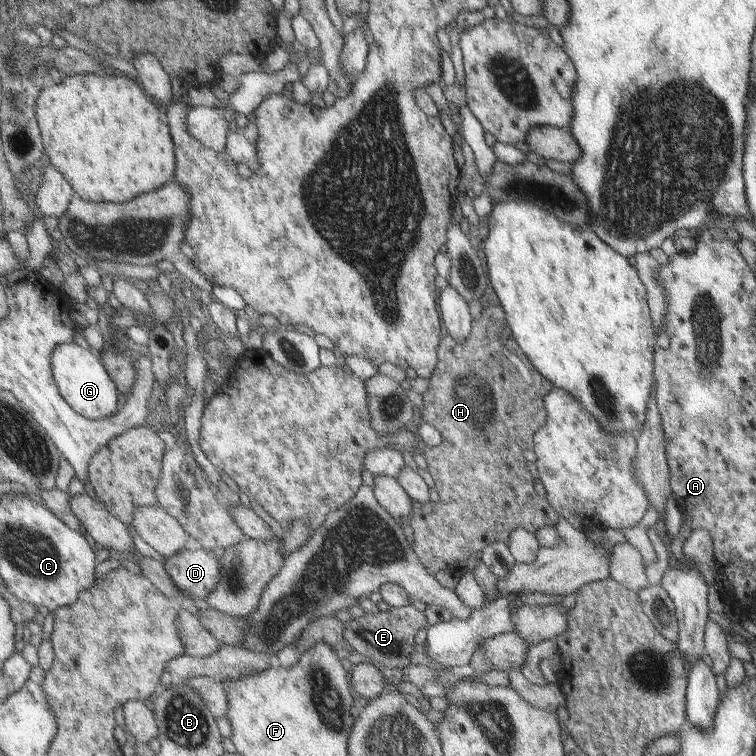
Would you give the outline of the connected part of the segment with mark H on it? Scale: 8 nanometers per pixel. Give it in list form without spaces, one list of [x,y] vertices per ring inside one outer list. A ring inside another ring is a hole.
[[[483,308],[479,314],[478,319],[473,320],[474,331],[463,339],[460,343],[454,341],[449,335],[441,337],[441,360],[437,356],[437,364],[433,369],[433,374],[429,378],[429,385],[426,392],[421,394],[422,405],[420,405],[420,414],[423,423],[435,428],[441,437],[441,442],[435,446],[425,446],[420,449],[420,453],[424,457],[427,468],[433,482],[434,489],[438,495],[438,500],[427,502],[417,502],[411,500],[410,513],[408,514],[408,522],[411,527],[412,549],[416,556],[420,559],[421,564],[433,575],[438,570],[450,572],[454,577],[465,578],[458,572],[455,564],[459,561],[465,561],[467,571],[467,578],[473,578],[472,570],[475,568],[475,556],[481,553],[482,550],[491,543],[505,543],[508,542],[508,536],[515,527],[522,527],[523,529],[535,533],[538,527],[553,526],[558,521],[558,514],[552,509],[552,506],[547,502],[545,496],[539,496],[533,488],[534,472],[527,464],[522,456],[524,450],[533,451],[533,435],[541,427],[545,425],[547,418],[547,411],[544,407],[544,397],[552,388],[552,384],[545,380],[535,369],[534,366],[526,359],[526,356],[521,354],[521,349],[512,337],[512,332],[506,324],[504,314],[501,308]]]

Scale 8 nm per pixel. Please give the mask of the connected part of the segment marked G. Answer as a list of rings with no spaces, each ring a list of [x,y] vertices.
[[[76,343],[60,344],[52,354],[52,373],[65,400],[90,419],[104,419],[117,414],[119,408],[119,392],[115,378],[104,362],[95,356],[89,347]]]

